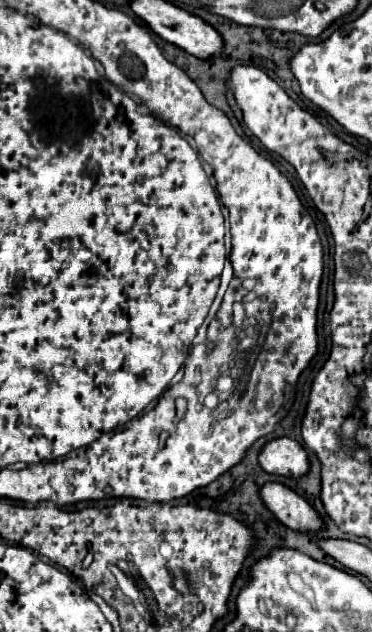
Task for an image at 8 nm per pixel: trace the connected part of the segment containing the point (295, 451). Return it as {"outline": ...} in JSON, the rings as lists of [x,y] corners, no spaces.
{"outline":[[[291,438],[271,440],[259,454],[261,468],[269,474],[285,478],[301,478],[309,474],[309,454]]]}

